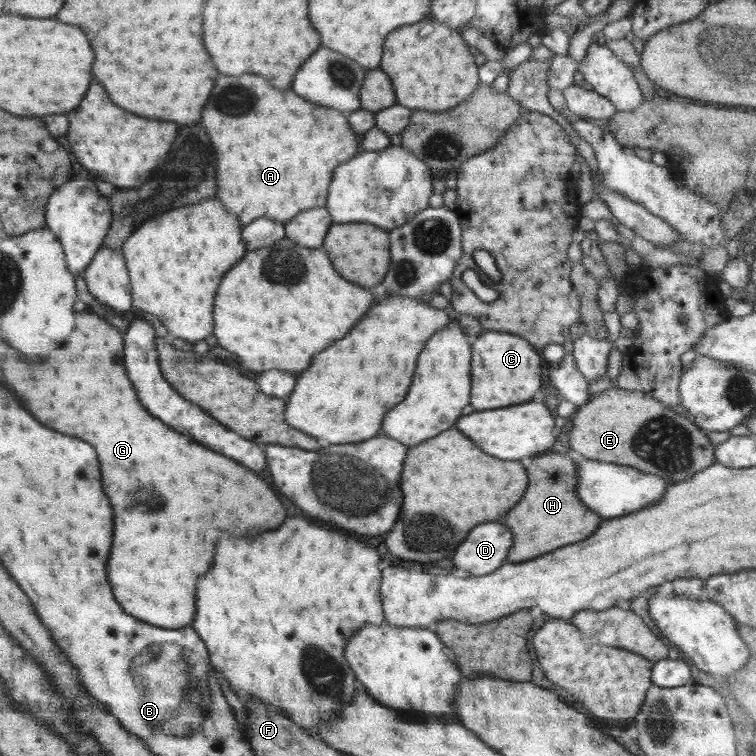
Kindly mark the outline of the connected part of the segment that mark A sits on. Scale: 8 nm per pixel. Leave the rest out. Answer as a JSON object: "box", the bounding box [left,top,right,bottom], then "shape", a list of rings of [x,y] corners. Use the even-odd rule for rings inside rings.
{"box":[202,76,358,226],"shape":[[[220,76],[202,112],[216,148],[218,198],[246,226],[260,216],[286,222],[302,210],[324,206],[332,172],[358,152],[348,114],[312,104],[292,90],[280,92],[262,76]]]}

